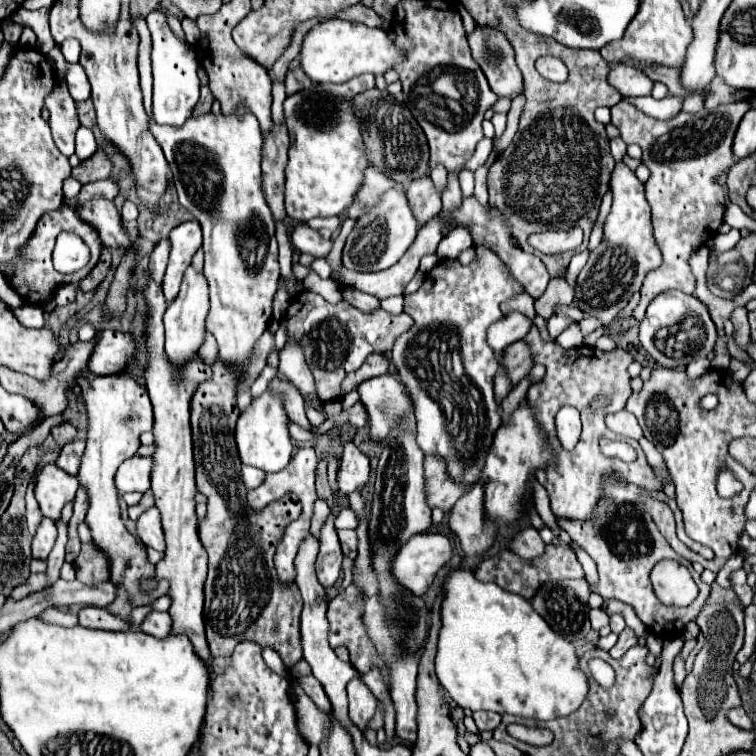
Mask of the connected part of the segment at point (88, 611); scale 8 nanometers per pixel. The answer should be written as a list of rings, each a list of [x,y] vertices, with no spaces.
[[[83,607],[79,611],[79,625],[87,629],[107,629],[107,631],[127,631],[131,629],[127,619],[121,619],[119,615],[109,613],[107,609],[99,607]]]

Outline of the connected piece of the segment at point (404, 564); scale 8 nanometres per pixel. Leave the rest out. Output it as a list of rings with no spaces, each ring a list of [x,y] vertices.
[[[413,535],[393,559],[393,575],[413,591],[425,595],[437,571],[453,557],[453,547],[445,535]]]

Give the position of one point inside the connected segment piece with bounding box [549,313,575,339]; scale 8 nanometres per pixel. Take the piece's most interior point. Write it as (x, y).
(559, 322)

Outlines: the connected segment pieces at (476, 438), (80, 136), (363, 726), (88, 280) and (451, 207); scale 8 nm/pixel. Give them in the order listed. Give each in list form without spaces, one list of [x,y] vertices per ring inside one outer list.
[[[477,251],[475,259],[471,265],[461,265],[457,259],[441,259],[427,275],[425,275],[425,281],[423,285],[411,293],[411,295],[405,295],[405,313],[411,315],[411,319],[415,321],[413,327],[403,333],[397,341],[395,341],[395,347],[393,347],[393,363],[399,371],[399,379],[405,383],[413,403],[415,403],[415,417],[417,417],[417,443],[419,443],[419,449],[423,451],[423,455],[437,455],[441,457],[445,463],[447,463],[447,475],[451,475],[451,479],[455,479],[457,483],[463,483],[463,485],[475,485],[477,479],[479,479],[479,471],[483,469],[483,463],[485,463],[485,457],[487,457],[487,451],[491,449],[491,443],[493,443],[493,437],[495,437],[495,431],[499,429],[501,425],[501,417],[499,417],[499,411],[497,411],[497,401],[495,401],[495,393],[493,393],[493,377],[499,369],[499,363],[495,359],[495,353],[491,351],[491,347],[487,345],[487,339],[485,339],[485,331],[491,323],[499,321],[503,317],[499,305],[507,299],[511,299],[511,295],[517,295],[519,291],[523,291],[523,287],[519,285],[519,281],[513,279],[513,275],[507,271],[507,267],[503,267],[501,259],[497,259],[495,253],[491,251]]]
[[[79,127],[77,131],[77,157],[83,161],[83,159],[89,159],[93,153],[97,151],[97,143],[95,143],[95,137],[93,137],[93,131],[87,129],[87,127]]]
[[[351,679],[347,685],[347,693],[349,693],[349,715],[351,715],[351,723],[355,723],[355,727],[359,727],[359,731],[367,731],[369,721],[375,715],[375,707],[377,707],[377,699],[371,695],[369,687],[359,679]]]
[[[103,249],[99,265],[81,281],[81,285],[79,285],[81,291],[95,291],[99,287],[99,283],[105,279],[109,267],[111,267],[111,253],[109,253],[109,249]]]
[[[449,173],[449,183],[447,183],[447,189],[443,191],[441,195],[443,199],[443,211],[455,211],[455,207],[459,207],[461,203],[461,189],[459,189],[459,179],[457,179],[457,173]]]

